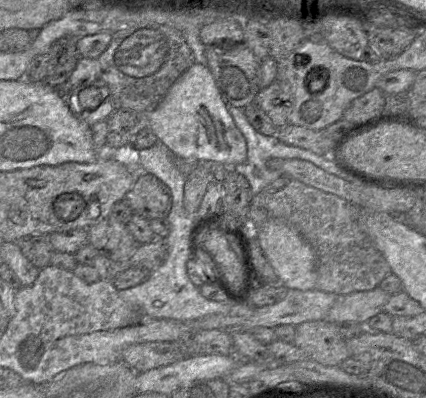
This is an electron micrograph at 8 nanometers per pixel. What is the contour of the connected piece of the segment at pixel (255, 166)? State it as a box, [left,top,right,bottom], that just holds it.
[227,103,351,196]

